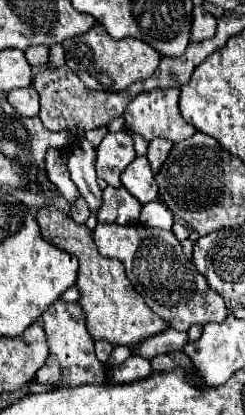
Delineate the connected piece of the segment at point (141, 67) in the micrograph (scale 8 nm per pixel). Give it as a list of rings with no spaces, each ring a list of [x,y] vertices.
[[[98,23],[88,33],[66,39],[62,47],[66,51],[66,65],[88,89],[94,91],[124,91],[132,83],[152,77],[160,63],[160,53],[156,53],[148,43],[140,39],[114,39]]]

